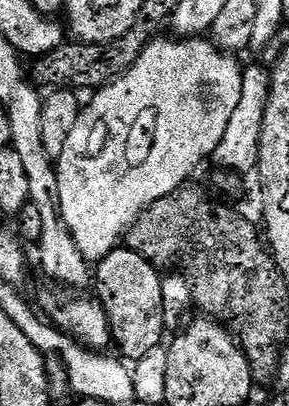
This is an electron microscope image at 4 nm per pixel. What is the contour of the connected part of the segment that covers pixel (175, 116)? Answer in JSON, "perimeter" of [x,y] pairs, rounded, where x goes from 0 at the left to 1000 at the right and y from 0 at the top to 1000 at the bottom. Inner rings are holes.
{"perimeter":[[[543,94],[491,123],[478,153],[422,192],[408,192],[388,207],[360,217],[329,219],[315,229],[318,249],[294,254],[277,271],[270,300],[256,300],[256,320],[242,320],[242,342],[215,369],[204,394],[190,397],[194,436],[201,438],[201,483],[208,532],[228,547],[270,616],[308,645],[343,645],[367,635],[367,626],[394,618],[408,603],[439,584],[443,564],[467,549],[474,537],[495,527],[533,498],[574,488],[602,468],[640,461],[664,433],[664,421],[730,387],[747,372],[754,350],[768,350],[768,330],[782,330],[782,310],[796,310],[796,288],[810,283],[810,268],[824,249],[837,244],[837,182],[844,167],[827,158],[813,135],[792,133],[747,116],[720,94],[623,94],[609,99],[567,99]]]}

